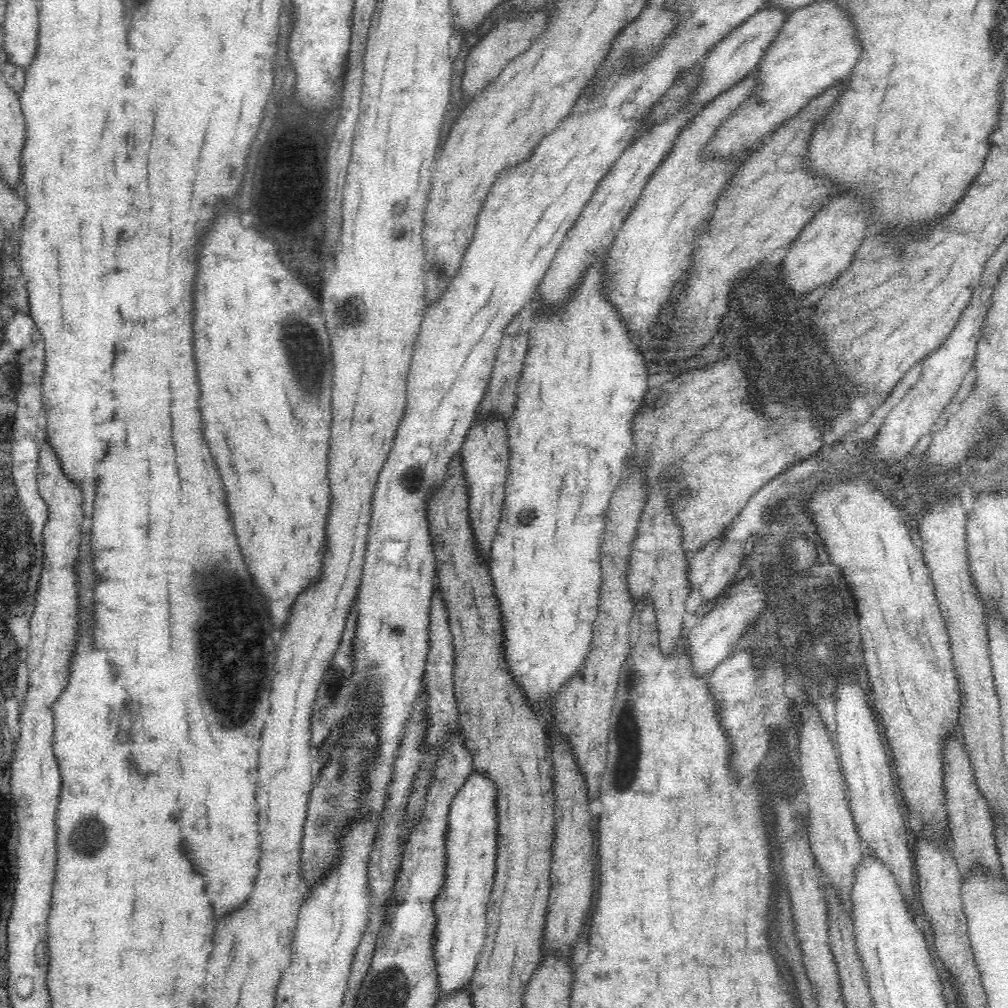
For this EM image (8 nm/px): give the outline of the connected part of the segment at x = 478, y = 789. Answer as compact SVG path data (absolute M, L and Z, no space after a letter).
M474 771L462 784L448 814L447 884L435 903L438 917L436 959L440 994L470 982L487 936L487 907L495 888L498 858L498 783L484 771Z

